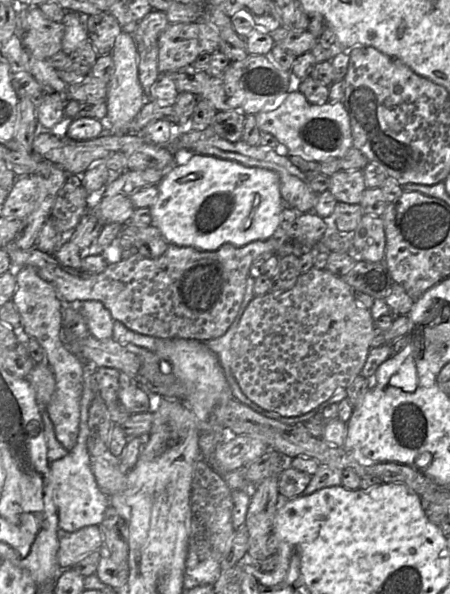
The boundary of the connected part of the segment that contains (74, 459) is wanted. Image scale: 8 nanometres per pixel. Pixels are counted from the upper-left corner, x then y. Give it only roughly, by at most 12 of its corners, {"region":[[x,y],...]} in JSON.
{"region":[[84,366],[78,437],[50,462],[58,526],[100,525],[109,497],[87,450],[92,369]]}

